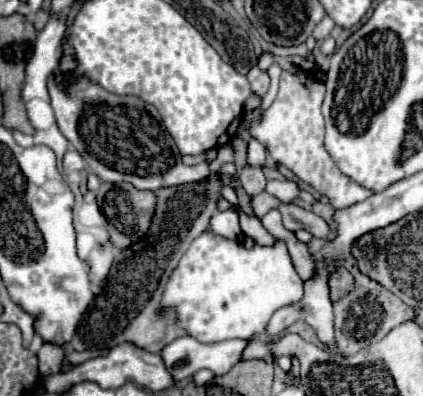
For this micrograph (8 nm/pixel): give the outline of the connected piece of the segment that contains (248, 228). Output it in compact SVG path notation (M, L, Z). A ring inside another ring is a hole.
M239 209L239 223L241 223L243 233L249 235L257 245L273 245L273 243L275 243L273 235L269 235L269 233L265 231L265 227L261 225L261 221L259 221L257 217L253 217L253 215L243 213L241 209Z

